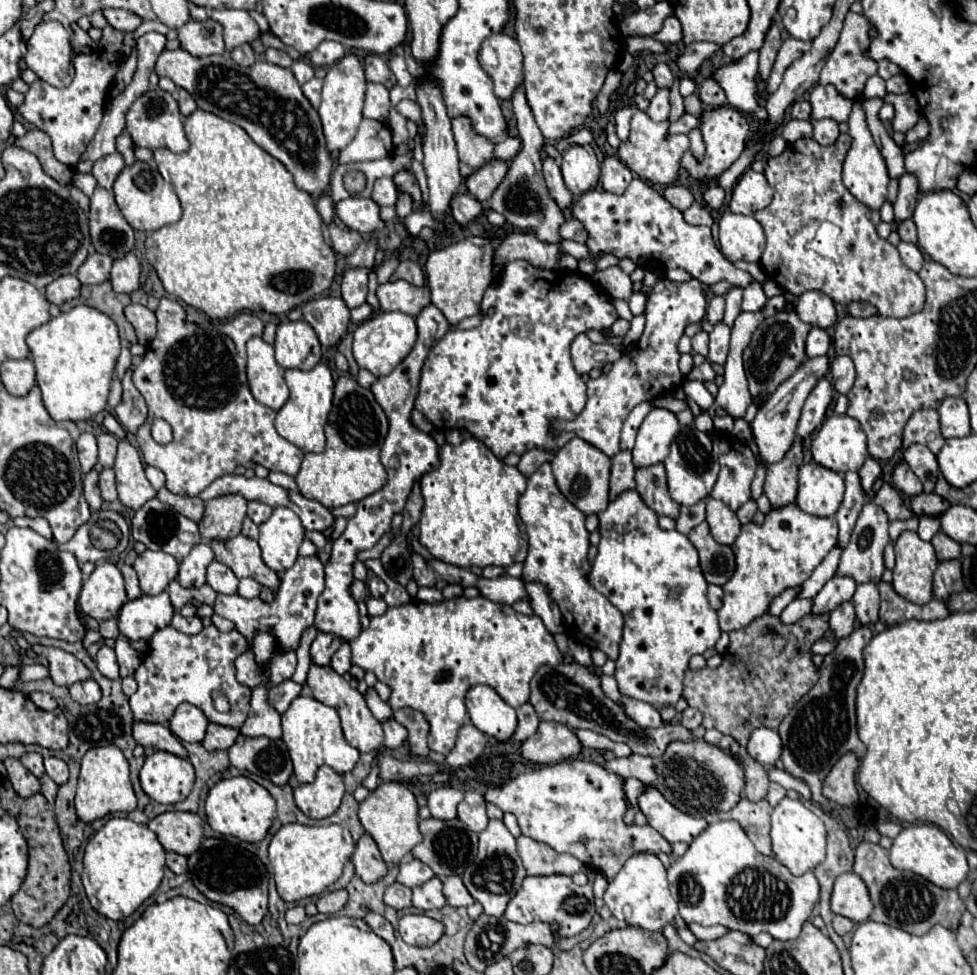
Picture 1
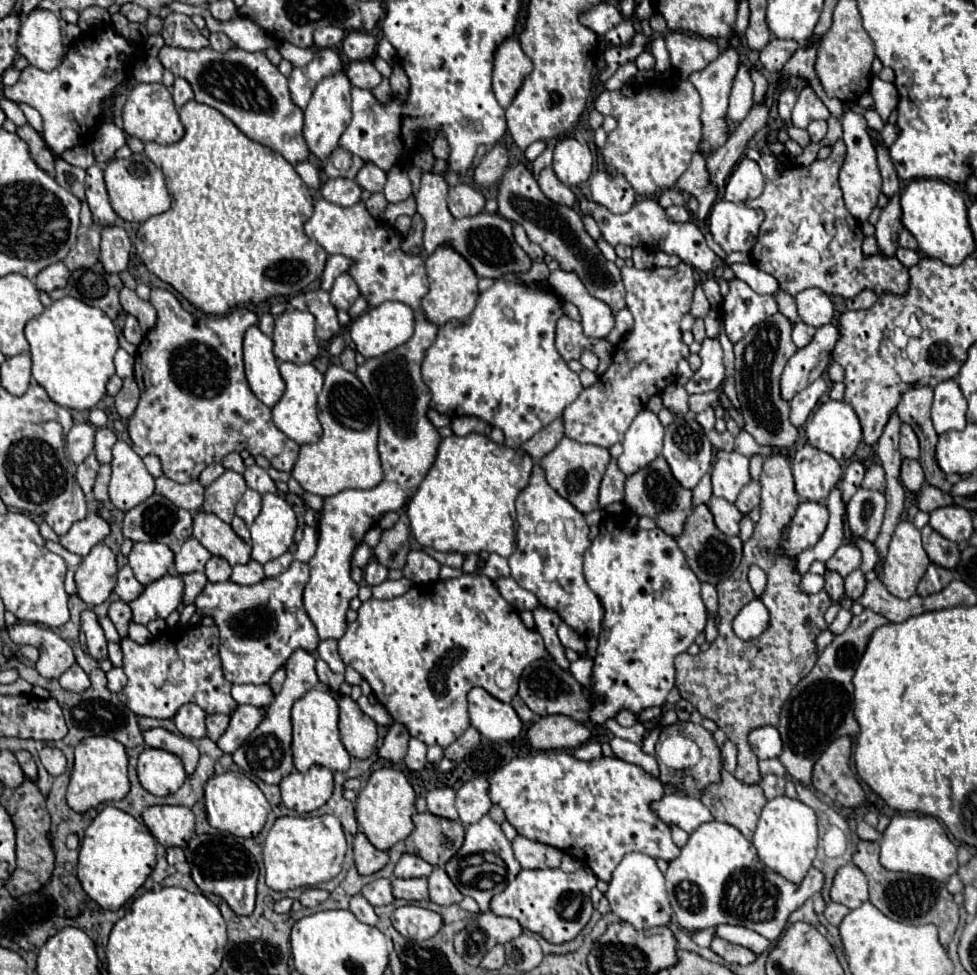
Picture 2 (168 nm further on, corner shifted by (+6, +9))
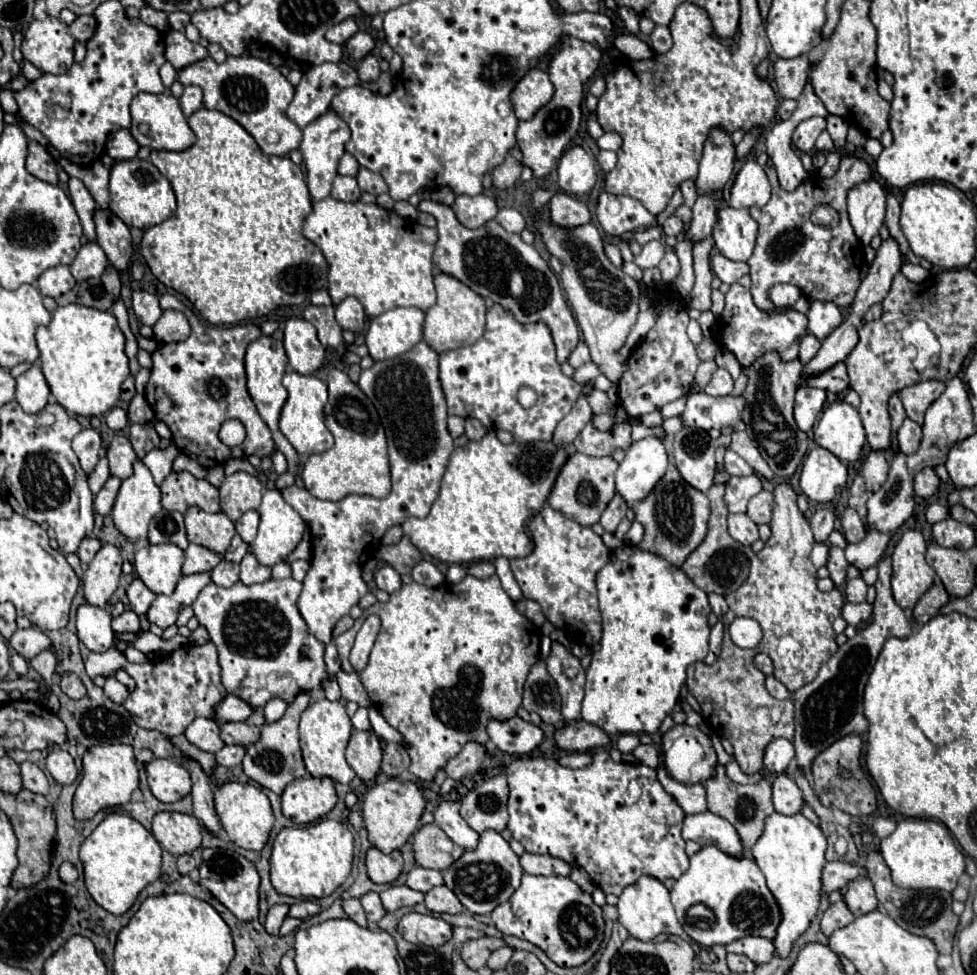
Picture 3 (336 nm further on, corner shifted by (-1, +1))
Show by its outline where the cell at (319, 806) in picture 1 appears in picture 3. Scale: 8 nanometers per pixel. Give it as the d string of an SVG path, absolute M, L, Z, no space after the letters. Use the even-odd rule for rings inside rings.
M302 777L286 785L282 793L282 813L296 825L314 823L336 805L336 789L330 777Z

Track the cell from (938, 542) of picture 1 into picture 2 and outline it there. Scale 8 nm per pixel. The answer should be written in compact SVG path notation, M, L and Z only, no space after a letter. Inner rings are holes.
M925 525L921 529L921 535L923 535L923 545L925 545L925 551L929 555L929 559L941 567L947 567L947 569L953 569L957 565L957 557L959 557L959 549L953 541L945 539L943 535L939 535L935 529L931 529L929 525Z

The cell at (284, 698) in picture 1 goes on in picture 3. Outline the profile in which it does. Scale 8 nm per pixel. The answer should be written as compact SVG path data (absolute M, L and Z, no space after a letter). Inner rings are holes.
M226 695L220 705L214 709L212 721L216 723L228 723L228 721L246 721L252 715L252 709L248 709L248 705L244 705L244 701L240 701L238 697Z

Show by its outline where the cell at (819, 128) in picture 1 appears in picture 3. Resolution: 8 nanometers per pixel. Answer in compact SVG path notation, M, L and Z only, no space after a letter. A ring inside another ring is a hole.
M822 131L820 137L816 139L816 151L820 151L820 153L830 153L830 151L834 151L834 149L836 149L836 147L834 147L828 131Z

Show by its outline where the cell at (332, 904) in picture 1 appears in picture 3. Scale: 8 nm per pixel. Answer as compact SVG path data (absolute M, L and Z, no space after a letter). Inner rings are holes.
M300 901L300 903L290 905L288 917L306 919L306 917L312 917L312 915L316 915L316 913L320 913L320 905L316 905L314 901Z

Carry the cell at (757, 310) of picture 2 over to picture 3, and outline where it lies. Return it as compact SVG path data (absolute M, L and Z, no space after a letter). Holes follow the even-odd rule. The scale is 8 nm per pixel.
M734 283L726 293L726 307L716 323L716 329L718 329L716 335L720 337L722 347L734 353L734 357L742 367L748 367L766 351L780 353L792 343L800 343L808 335L808 319L804 313L798 313L794 309L788 309L784 313L764 313L754 305L750 291Z

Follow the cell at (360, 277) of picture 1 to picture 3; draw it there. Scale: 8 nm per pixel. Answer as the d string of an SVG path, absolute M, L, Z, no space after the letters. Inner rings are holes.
M348 297L340 305L336 305L336 321L346 331L362 333L366 325L366 315L362 305L354 297Z

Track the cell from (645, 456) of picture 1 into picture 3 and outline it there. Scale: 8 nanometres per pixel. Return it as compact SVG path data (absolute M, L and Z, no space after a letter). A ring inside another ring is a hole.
M644 437L630 445L624 461L620 463L614 483L616 493L628 505L628 519L634 519L634 505L648 497L656 483L664 477L668 467L668 455L660 439Z

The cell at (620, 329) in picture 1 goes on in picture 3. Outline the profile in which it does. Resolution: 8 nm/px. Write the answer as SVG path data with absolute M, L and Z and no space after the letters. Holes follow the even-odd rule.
M582 341L582 343L578 343L578 345L576 345L576 349L570 353L568 363L576 369L576 367L580 367L580 365L588 363L588 361L590 361L590 357L588 357L588 347L586 347L586 345L584 345L584 341Z

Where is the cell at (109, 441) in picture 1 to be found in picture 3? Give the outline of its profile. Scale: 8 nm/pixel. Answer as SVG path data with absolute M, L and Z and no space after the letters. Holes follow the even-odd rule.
M114 435L110 439L106 457L110 461L110 473L120 479L128 479L132 475L132 465L138 459L132 449L132 443L124 435Z

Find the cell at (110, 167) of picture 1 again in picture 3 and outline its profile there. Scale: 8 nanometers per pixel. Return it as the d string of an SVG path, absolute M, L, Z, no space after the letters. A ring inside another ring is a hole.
M120 129L116 131L112 137L108 137L106 141L106 153L120 161L120 159L134 159L138 153L140 145L134 141L134 137L130 135L128 129Z

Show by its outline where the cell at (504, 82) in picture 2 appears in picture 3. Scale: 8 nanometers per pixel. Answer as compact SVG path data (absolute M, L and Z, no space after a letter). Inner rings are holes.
M530 69L528 75L512 91L512 103L516 117L528 121L538 109L542 109L554 95L554 85L548 79L548 73L542 69Z

